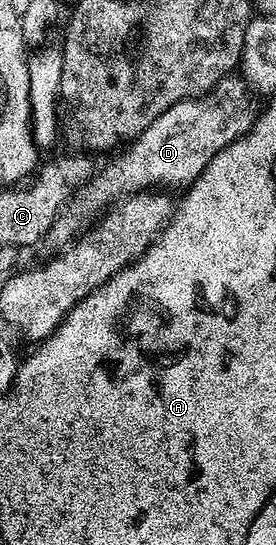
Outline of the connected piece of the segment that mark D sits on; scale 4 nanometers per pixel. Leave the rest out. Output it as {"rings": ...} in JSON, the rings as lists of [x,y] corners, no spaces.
{"rings":[[[227,76],[202,97],[185,98],[182,102],[172,104],[164,116],[156,116],[156,120],[152,120],[152,124],[148,124],[148,128],[144,128],[144,132],[121,151],[123,154],[119,158],[108,163],[103,170],[101,167],[70,199],[52,228],[48,228],[45,245],[50,245],[54,252],[65,250],[111,203],[121,202],[131,194],[170,188],[166,186],[189,187],[212,160],[212,156],[250,131],[260,113],[259,103],[254,103],[250,97],[251,91],[241,77]]]}

